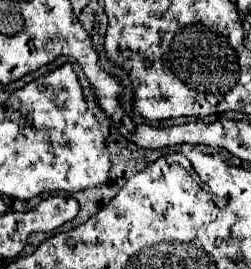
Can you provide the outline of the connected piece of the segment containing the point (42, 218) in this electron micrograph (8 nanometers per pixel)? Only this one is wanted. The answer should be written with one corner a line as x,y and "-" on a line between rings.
64,194
64,196
48,196
36,207
36,220
32,220
32,228
42,228
44,232
60,228
64,222
72,220
78,214
78,202

